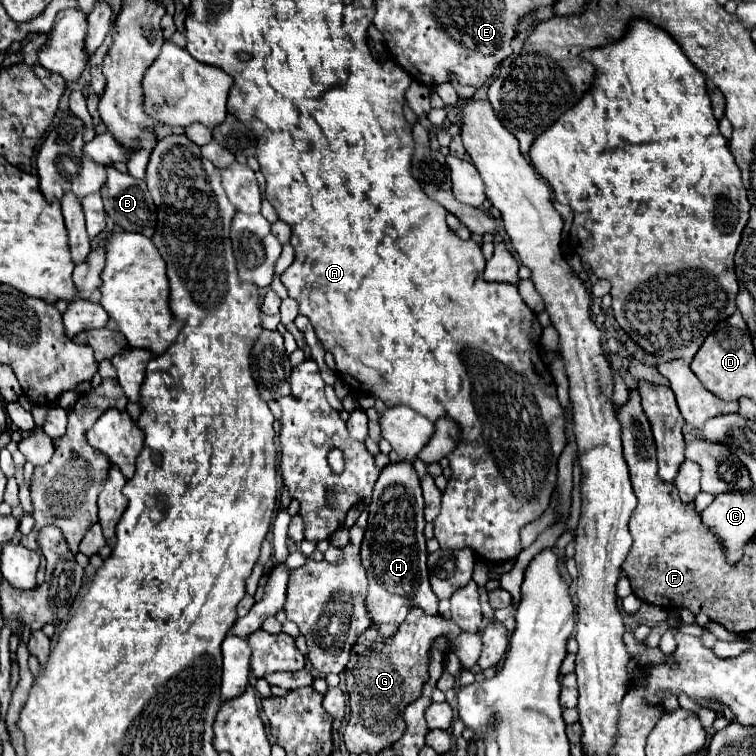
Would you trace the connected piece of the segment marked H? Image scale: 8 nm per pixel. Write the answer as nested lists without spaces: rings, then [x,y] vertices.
[[[397,461],[383,467],[373,487],[373,495],[369,499],[367,511],[369,511],[369,525],[361,545],[361,561],[369,577],[369,597],[365,605],[369,609],[373,625],[379,627],[383,635],[391,635],[403,623],[411,607],[421,607],[425,613],[435,615],[439,605],[437,595],[433,595],[429,587],[429,575],[427,575],[427,549],[425,549],[425,535],[423,535],[425,519],[423,519],[423,497],[421,497],[419,477],[409,461]]]

